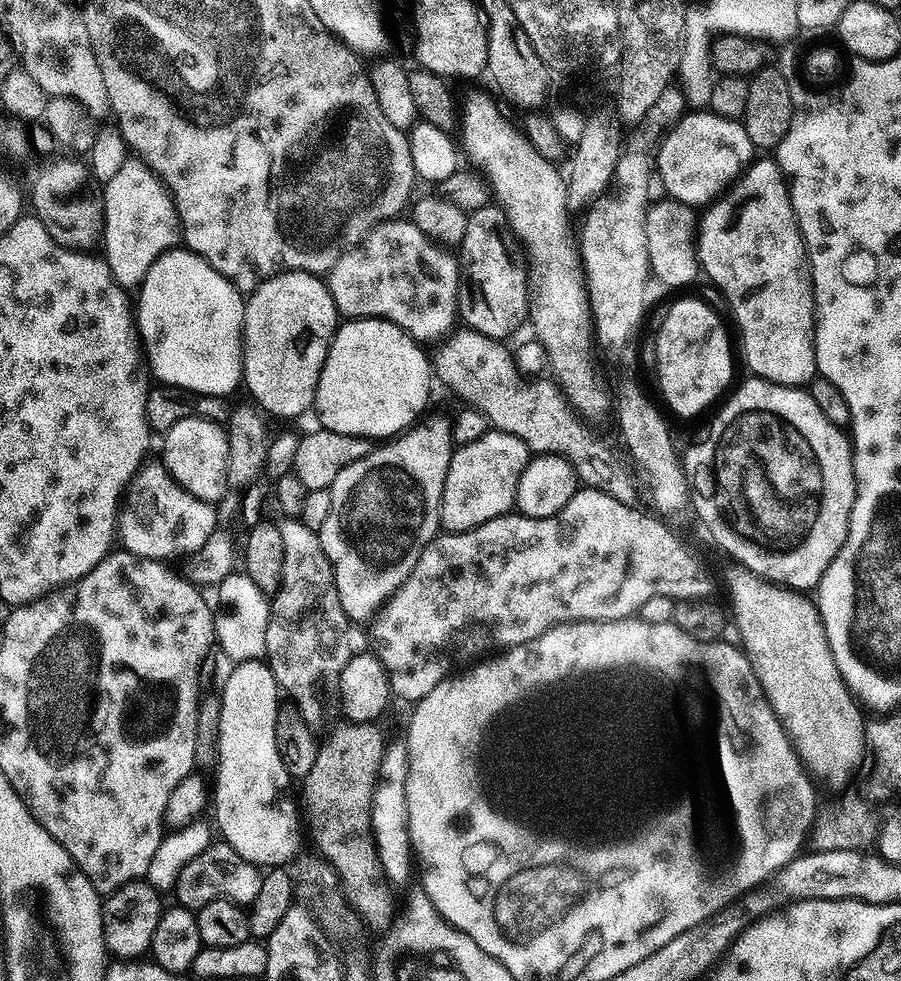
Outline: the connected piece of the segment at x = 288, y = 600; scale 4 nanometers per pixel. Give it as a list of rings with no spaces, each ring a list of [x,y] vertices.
[[[299,518],[281,519],[279,525],[282,530],[282,578],[280,589],[270,600],[264,656],[277,685],[283,691],[284,688],[288,691],[290,699],[297,700],[292,702],[299,705],[305,717],[312,718],[316,712],[316,695],[327,684],[335,685],[346,662],[350,662],[350,658],[361,651],[360,636],[352,629],[355,628],[353,621],[349,620],[348,615],[342,610],[336,579],[332,573],[332,563],[322,550],[319,531],[306,526]]]

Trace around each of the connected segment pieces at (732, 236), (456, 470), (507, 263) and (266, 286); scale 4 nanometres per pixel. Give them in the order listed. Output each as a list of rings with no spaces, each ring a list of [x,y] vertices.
[[[760,158],[753,159],[752,163],[748,165],[747,168],[744,169],[740,174],[740,179],[736,181],[735,184],[732,185],[731,188],[728,189],[727,192],[724,193],[723,196],[712,201],[711,204],[707,205],[703,209],[702,215],[698,220],[698,235],[696,238],[696,255],[700,262],[700,267],[702,269],[703,275],[706,277],[709,276],[710,279],[713,280],[714,283],[720,287],[720,292],[722,295],[728,299],[728,304],[732,307],[732,316],[736,319],[736,324],[740,327],[740,344],[738,340],[738,348],[744,351],[744,364],[749,368],[751,375],[753,377],[759,378],[761,380],[769,380],[770,382],[774,382],[775,384],[791,384],[793,386],[808,386],[811,385],[812,381],[817,379],[818,373],[816,370],[816,341],[814,339],[814,313],[816,311],[816,300],[812,296],[812,269],[808,267],[808,254],[804,251],[804,239],[802,238],[802,234],[800,233],[800,227],[796,224],[796,217],[792,215],[792,203],[790,202],[790,196],[788,194],[788,188],[786,185],[786,177],[783,172],[780,171],[779,164],[776,163],[775,159],[768,158],[768,160],[760,160]]]
[[[489,430],[482,438],[469,444],[459,445],[453,451],[446,470],[446,480],[442,486],[440,502],[440,526],[444,532],[465,532],[477,528],[482,522],[490,522],[499,516],[509,515],[513,511],[516,499],[516,482],[520,471],[528,464],[528,447],[518,438],[505,432]]]
[[[492,206],[479,208],[468,217],[466,232],[458,245],[460,275],[466,278],[466,287],[458,300],[458,316],[478,334],[504,342],[520,323],[525,323],[528,315],[528,284],[525,269],[512,268],[512,260],[496,233],[496,220],[498,224],[498,212]]]
[[[277,272],[276,275],[261,280],[259,286],[247,293],[244,301],[244,379],[243,387],[257,400],[255,403],[261,409],[265,408],[272,416],[300,416],[304,411],[311,409],[316,403],[316,387],[322,366],[326,362],[328,348],[332,345],[332,336],[338,327],[338,313],[334,306],[334,298],[328,292],[328,285],[319,275],[310,272]]]

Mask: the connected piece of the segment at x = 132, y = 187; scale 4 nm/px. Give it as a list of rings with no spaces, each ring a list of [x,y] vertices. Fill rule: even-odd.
[[[128,158],[114,178],[103,185],[104,235],[102,259],[126,290],[139,289],[155,260],[181,243],[180,219],[172,196],[160,177],[139,158]]]

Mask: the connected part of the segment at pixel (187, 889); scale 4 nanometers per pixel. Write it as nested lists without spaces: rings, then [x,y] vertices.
[[[213,842],[206,850],[202,850],[202,854],[198,854],[198,858],[182,866],[174,889],[175,903],[181,908],[193,910],[215,900],[229,900],[247,906],[252,904],[258,894],[261,875],[261,869],[257,865],[246,862],[246,858],[239,856],[229,844]]]

